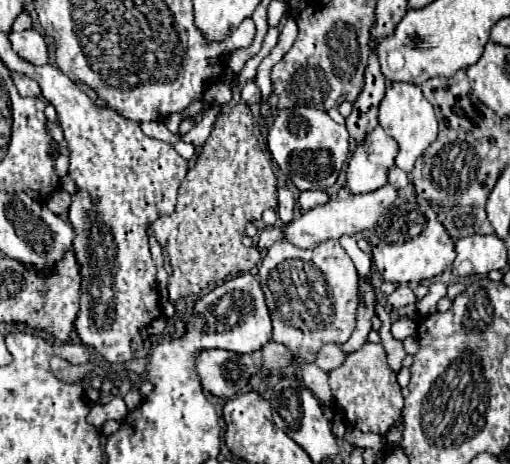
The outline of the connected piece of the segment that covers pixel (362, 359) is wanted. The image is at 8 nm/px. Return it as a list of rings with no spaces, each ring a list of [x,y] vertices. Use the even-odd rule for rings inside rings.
[[[364,343],[358,351],[346,357],[344,365],[330,371],[328,377],[336,411],[342,415],[348,429],[358,429],[362,433],[376,433],[384,437],[400,419],[404,397],[400,393],[396,373],[388,369],[386,351],[382,349],[382,345]]]

